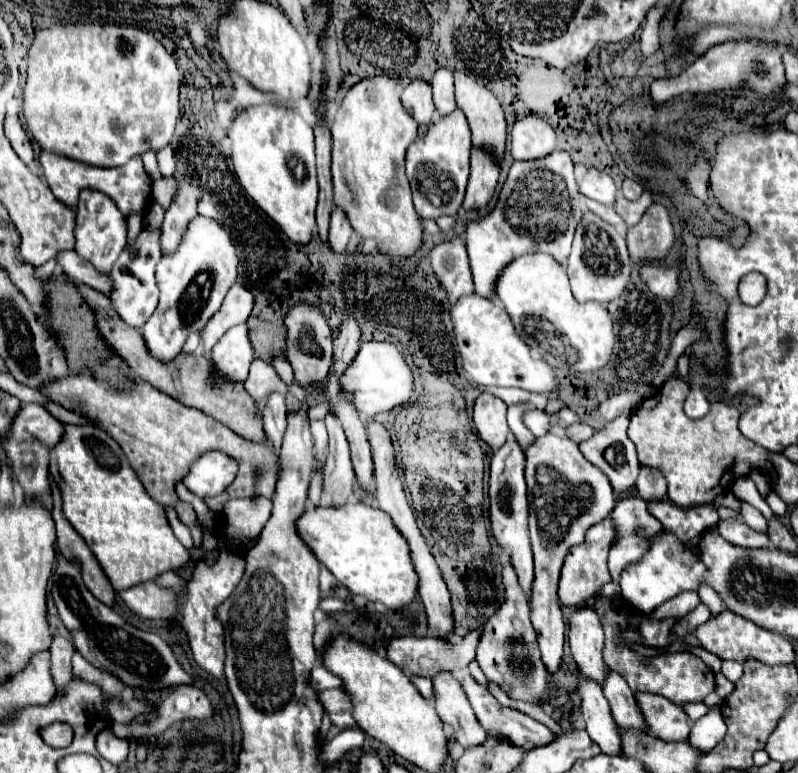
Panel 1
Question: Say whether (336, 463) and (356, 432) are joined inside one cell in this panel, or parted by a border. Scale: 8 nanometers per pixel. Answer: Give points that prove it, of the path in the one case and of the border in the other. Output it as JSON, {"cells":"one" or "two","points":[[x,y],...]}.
{"cells":"two","points":[[332,410],[336,417],[338,417],[339,422],[342,422],[342,426],[344,427],[344,432],[350,449]]}

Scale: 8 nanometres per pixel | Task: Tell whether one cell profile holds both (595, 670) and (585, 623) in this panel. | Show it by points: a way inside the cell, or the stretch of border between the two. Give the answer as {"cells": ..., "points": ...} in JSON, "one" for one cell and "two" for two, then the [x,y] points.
{"cells":"one","points":[[588,664],[580,641]]}

